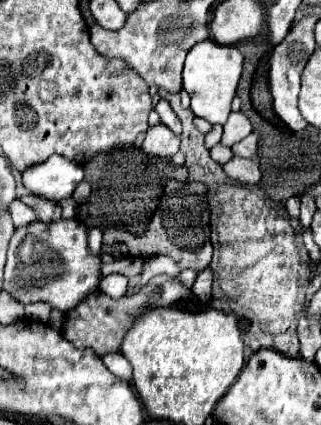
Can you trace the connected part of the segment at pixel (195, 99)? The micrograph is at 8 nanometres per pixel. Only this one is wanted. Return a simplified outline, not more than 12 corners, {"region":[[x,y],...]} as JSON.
{"region":[[195,44],[183,68],[193,114],[225,124],[243,54]]}

